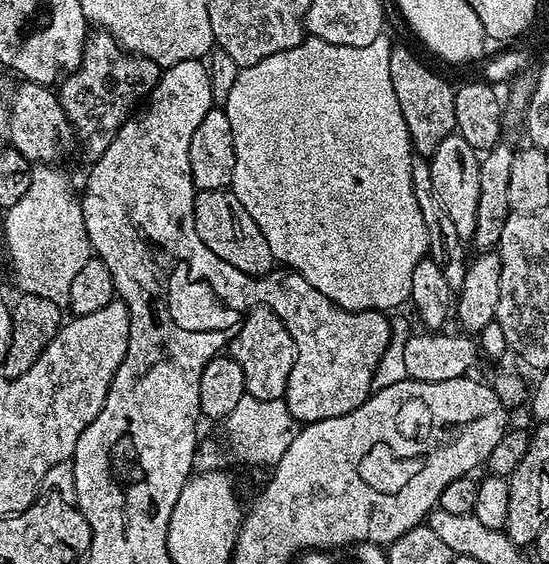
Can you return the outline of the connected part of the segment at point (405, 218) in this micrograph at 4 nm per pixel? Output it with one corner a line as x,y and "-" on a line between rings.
383,33
371,41
371,45
348,47
347,45
331,45
322,39
306,37
299,45
291,49
283,49
283,53
271,53
271,57
263,57
250,67
242,67
235,77
235,85
231,85
231,93
223,101
223,109
227,113
227,121
231,121
231,137
235,137
235,173
231,190
235,197
251,217
255,217
255,225
267,237
267,245
271,245
274,260
282,268
297,271
323,297
335,301
348,311
380,311
392,312
392,307
400,303
410,302
413,286
411,277
419,261
429,254
429,239
421,239
427,235
427,225
421,227
423,213
419,209
419,201
415,199
415,189
411,191
393,191
393,187
345,187
345,191
333,191
333,203
325,199
325,203
313,203
313,179
345,179
345,175
353,175
357,167
349,167
357,155
365,155
365,159
377,159
377,155
405,155
405,159
412,160
415,154
413,143
409,139
409,130
403,121
403,113
399,109
399,101
395,101
395,85
391,85
391,53
394,44
389,43
388,34

